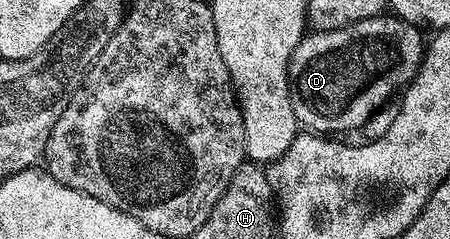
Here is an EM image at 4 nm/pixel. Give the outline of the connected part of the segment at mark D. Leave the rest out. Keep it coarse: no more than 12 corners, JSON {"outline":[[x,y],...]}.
{"outline":[[398,16],[304,33],[296,123],[358,131],[423,62]]}

